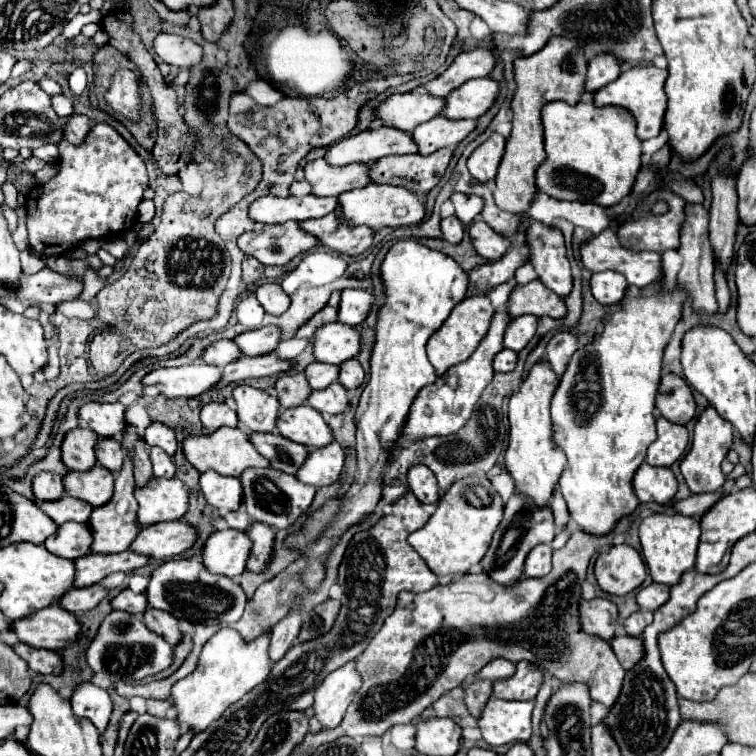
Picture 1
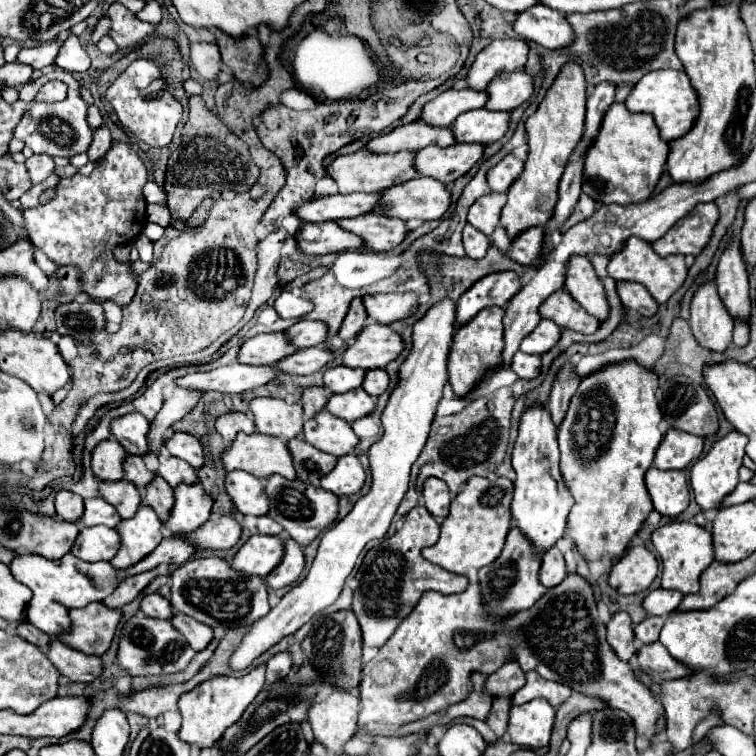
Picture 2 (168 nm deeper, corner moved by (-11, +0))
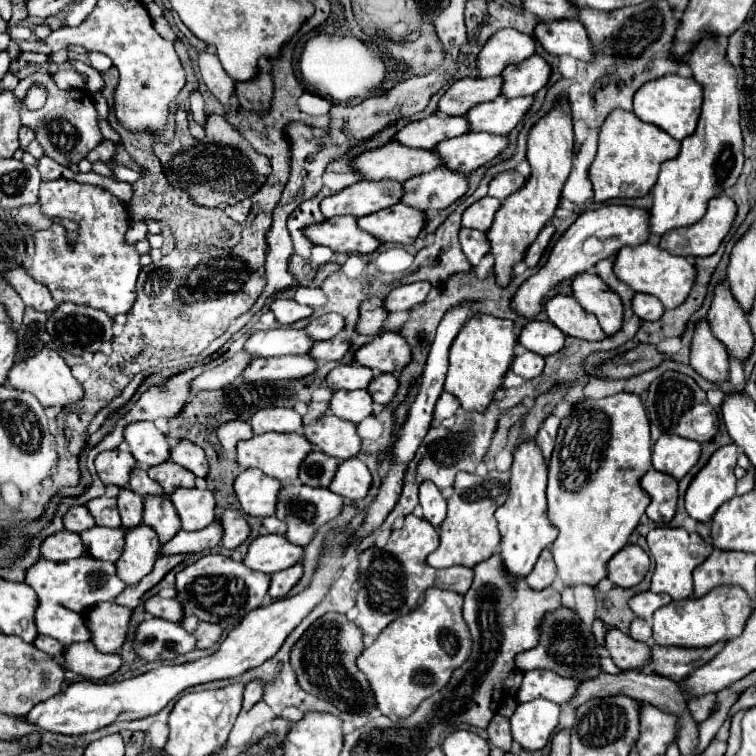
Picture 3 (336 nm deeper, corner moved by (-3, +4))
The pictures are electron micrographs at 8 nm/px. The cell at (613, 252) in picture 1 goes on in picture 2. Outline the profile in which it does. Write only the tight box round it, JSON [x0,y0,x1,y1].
[607,238,689,304]

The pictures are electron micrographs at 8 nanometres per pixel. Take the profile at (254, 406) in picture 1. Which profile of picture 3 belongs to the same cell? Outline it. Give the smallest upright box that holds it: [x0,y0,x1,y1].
[251,406,303,434]

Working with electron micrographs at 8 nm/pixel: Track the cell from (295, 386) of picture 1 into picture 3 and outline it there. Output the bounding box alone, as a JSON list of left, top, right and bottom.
[303,402,329,424]

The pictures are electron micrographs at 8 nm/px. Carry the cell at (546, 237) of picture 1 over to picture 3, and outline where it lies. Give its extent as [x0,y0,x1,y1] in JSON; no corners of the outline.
[571,272,623,336]

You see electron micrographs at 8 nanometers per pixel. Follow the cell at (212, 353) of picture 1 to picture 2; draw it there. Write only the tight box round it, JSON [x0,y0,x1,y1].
[237,332,299,366]

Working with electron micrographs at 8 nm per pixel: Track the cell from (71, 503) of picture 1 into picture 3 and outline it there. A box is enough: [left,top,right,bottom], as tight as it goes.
[87,496,121,528]

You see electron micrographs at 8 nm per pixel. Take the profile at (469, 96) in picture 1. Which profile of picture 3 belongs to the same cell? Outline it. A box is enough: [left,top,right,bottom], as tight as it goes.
[501,54,551,98]

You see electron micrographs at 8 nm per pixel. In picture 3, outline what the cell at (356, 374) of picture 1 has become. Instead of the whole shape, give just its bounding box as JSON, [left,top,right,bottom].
[367,372,397,404]

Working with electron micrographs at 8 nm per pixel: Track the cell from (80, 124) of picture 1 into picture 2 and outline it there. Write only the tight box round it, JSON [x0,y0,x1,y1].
[87,126,111,162]

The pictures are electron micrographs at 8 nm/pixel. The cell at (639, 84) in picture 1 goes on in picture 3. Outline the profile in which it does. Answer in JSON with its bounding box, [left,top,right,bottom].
[633,74,703,140]

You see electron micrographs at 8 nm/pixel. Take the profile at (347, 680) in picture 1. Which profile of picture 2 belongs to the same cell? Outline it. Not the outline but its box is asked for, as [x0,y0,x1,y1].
[307,690,359,754]

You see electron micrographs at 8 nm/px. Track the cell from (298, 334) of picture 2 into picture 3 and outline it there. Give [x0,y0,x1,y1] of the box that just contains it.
[303,314,343,340]

